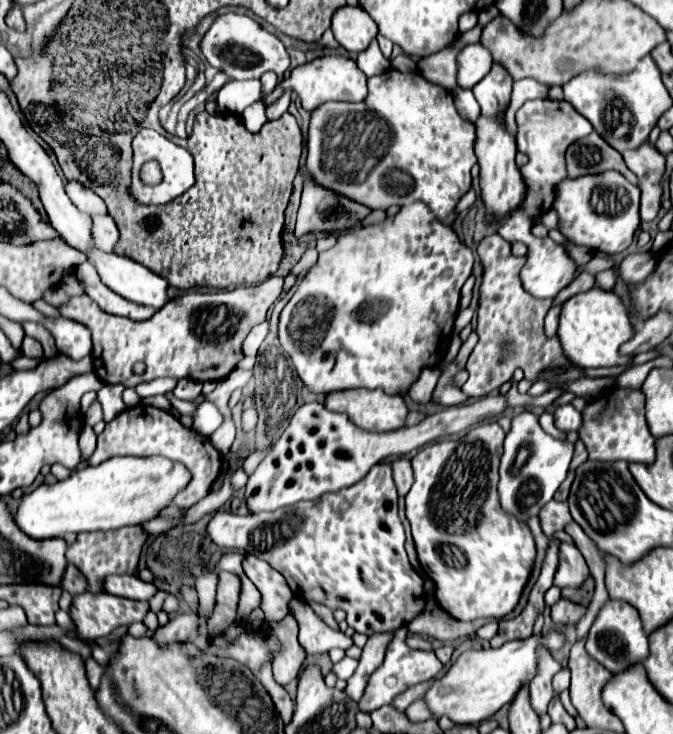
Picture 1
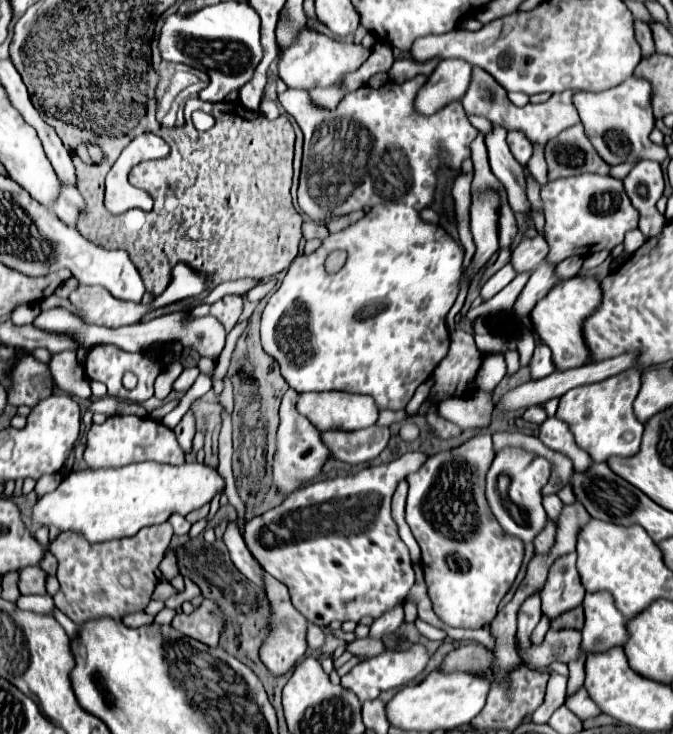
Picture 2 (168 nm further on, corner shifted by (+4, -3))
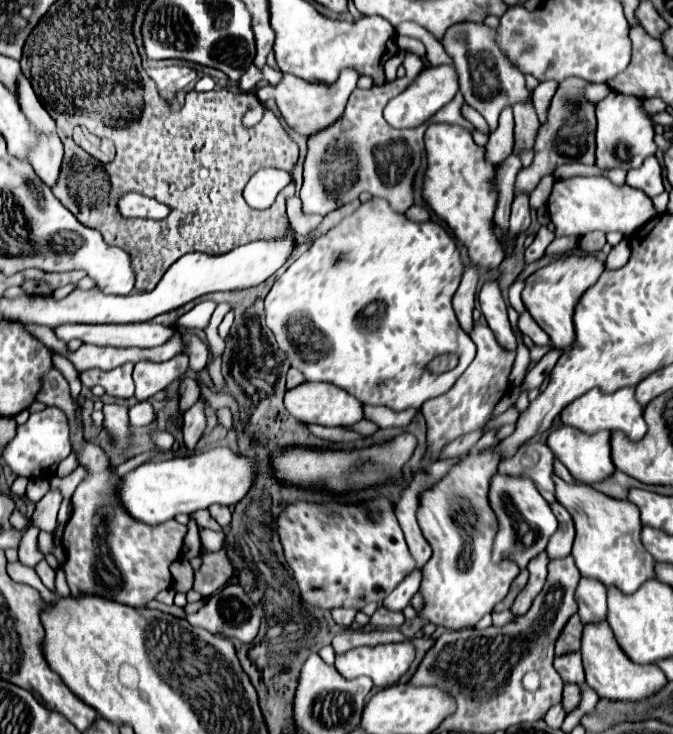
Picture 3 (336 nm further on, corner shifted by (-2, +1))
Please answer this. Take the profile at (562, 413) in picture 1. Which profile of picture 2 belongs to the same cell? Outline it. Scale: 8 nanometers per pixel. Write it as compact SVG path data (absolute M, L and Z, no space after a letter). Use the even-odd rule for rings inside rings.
M552 416L540 424L540 436L538 438L542 440L544 446L566 454L574 462L574 472L586 470L586 466L592 466L590 454L586 454L582 448L576 446L570 428L562 420L558 420L556 416Z

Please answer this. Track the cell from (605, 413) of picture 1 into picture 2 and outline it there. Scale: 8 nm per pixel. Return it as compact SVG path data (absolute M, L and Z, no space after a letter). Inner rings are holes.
M630 368L590 386L570 390L560 398L556 416L570 426L576 444L586 450L594 462L606 462L610 456L634 456L640 450L644 426L632 410L632 402L640 390L640 370Z

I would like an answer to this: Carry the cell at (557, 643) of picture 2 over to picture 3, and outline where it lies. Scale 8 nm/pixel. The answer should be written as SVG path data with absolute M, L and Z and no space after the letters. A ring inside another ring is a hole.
M568 652L554 658L554 668L558 674L574 684L584 682L584 668L582 668L582 654L580 652Z

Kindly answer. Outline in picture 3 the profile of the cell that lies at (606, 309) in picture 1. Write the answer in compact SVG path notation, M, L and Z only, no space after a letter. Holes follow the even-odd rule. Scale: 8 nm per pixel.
M562 256L560 260L548 264L546 268L534 272L526 280L526 288L522 292L522 300L526 304L526 310L532 314L532 318L538 322L538 326L550 336L552 346L556 350L570 350L570 346L576 340L576 330L574 330L574 308L582 294L592 288L600 274L604 272L604 264L596 260L594 256Z

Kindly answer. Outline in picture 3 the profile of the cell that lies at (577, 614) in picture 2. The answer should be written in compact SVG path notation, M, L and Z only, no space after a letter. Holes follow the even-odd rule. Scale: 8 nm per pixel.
M574 614L556 640L556 654L566 654L572 650L578 650L580 642L582 642L582 628L584 626L580 622L580 616Z

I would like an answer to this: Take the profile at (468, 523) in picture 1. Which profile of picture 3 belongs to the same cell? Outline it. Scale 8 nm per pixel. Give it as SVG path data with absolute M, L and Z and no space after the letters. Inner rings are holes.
M488 448L482 452L468 452L462 456L448 474L432 488L420 494L418 526L432 546L432 558L422 568L422 596L424 618L448 630L474 628L480 618L502 602L520 574L520 568L510 556L500 562L492 560L494 538L498 532L498 518L488 504L488 486L496 474L500 456Z

